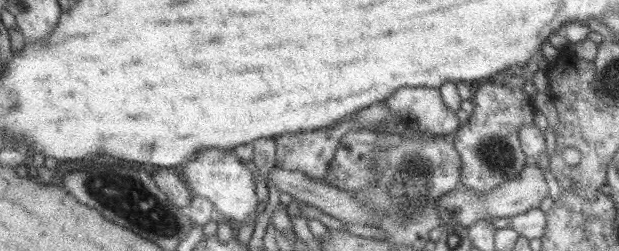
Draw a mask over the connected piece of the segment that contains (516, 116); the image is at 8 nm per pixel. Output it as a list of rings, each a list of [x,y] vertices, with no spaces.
[[[486,82],[477,86],[470,100],[473,109],[465,123],[450,137],[460,159],[459,185],[475,195],[489,193],[494,187],[513,179],[525,165],[525,154],[520,148],[517,132],[533,123],[536,110],[531,96],[523,88],[511,89]]]

